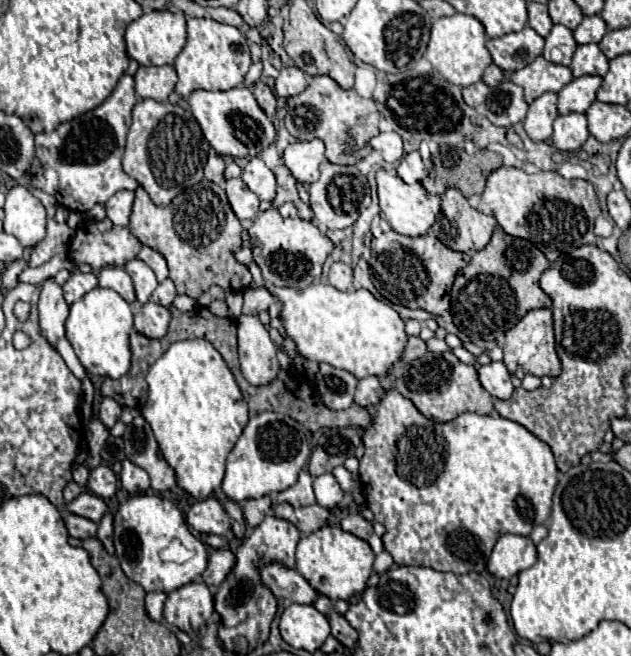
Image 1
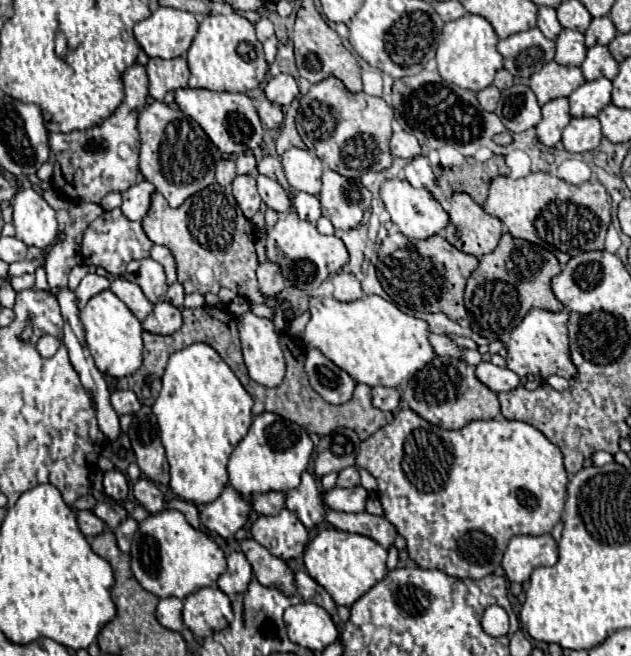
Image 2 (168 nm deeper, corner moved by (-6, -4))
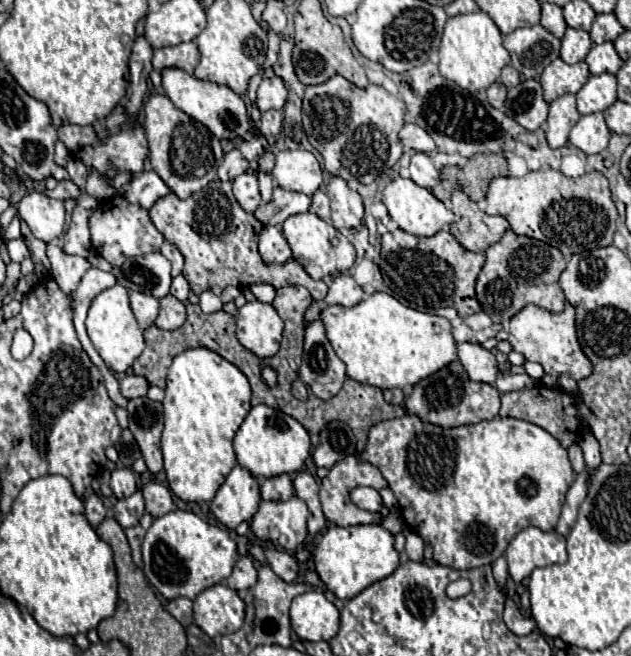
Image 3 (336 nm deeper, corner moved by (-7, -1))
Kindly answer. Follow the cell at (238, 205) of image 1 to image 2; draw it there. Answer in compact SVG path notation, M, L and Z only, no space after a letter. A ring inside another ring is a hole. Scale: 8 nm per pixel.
M236 176L232 182L232 194L240 206L240 210L244 212L246 218L252 218L258 208L260 208L260 194L256 188L256 180L254 176Z

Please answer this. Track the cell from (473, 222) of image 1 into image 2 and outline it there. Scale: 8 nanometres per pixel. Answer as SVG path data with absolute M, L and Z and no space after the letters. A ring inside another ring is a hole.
M452 194L446 210L450 214L450 224L446 226L450 244L472 256L484 256L496 248L502 236L502 222L486 214L468 194Z

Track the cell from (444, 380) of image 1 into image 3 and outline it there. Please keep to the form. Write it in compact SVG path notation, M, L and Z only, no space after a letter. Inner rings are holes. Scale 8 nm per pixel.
M459 361L449 363L437 373L421 379L409 397L405 397L407 413L417 415L421 421L439 425L439 427L459 427L471 425L485 419L493 419L499 413L499 391L489 383L477 383L467 377L467 371Z

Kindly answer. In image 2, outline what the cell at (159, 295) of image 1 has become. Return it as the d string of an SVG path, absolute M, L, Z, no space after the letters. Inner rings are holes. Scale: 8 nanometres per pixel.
M174 282L172 286L168 286L166 300L168 300L170 304L174 304L176 308L182 308L182 302L184 302L184 288L182 288L180 282Z

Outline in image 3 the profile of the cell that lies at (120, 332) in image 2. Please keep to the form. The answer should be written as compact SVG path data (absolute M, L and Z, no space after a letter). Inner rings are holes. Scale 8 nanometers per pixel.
M113 285L111 289L105 289L103 293L99 293L93 299L85 325L93 347L97 349L97 353L101 355L105 365L115 373L125 373L133 365L133 361L141 355L141 351L145 349L143 331L139 329L139 323L135 321L135 315L129 307L127 289L121 285Z

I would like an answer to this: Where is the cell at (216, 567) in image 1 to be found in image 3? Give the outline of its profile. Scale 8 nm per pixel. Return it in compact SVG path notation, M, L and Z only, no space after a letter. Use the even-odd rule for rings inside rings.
M241 557L233 567L233 573L227 577L227 585L235 591L245 591L257 581L257 569L251 557Z

